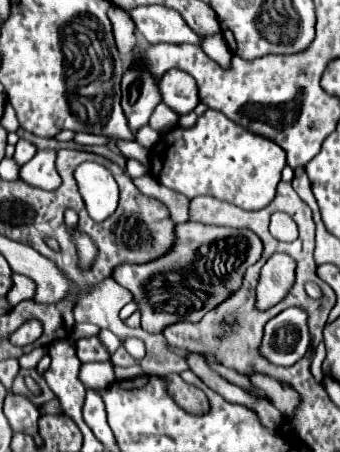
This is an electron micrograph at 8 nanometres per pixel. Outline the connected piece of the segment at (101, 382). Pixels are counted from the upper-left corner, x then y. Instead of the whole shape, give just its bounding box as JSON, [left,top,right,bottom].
[79,360,115,390]

